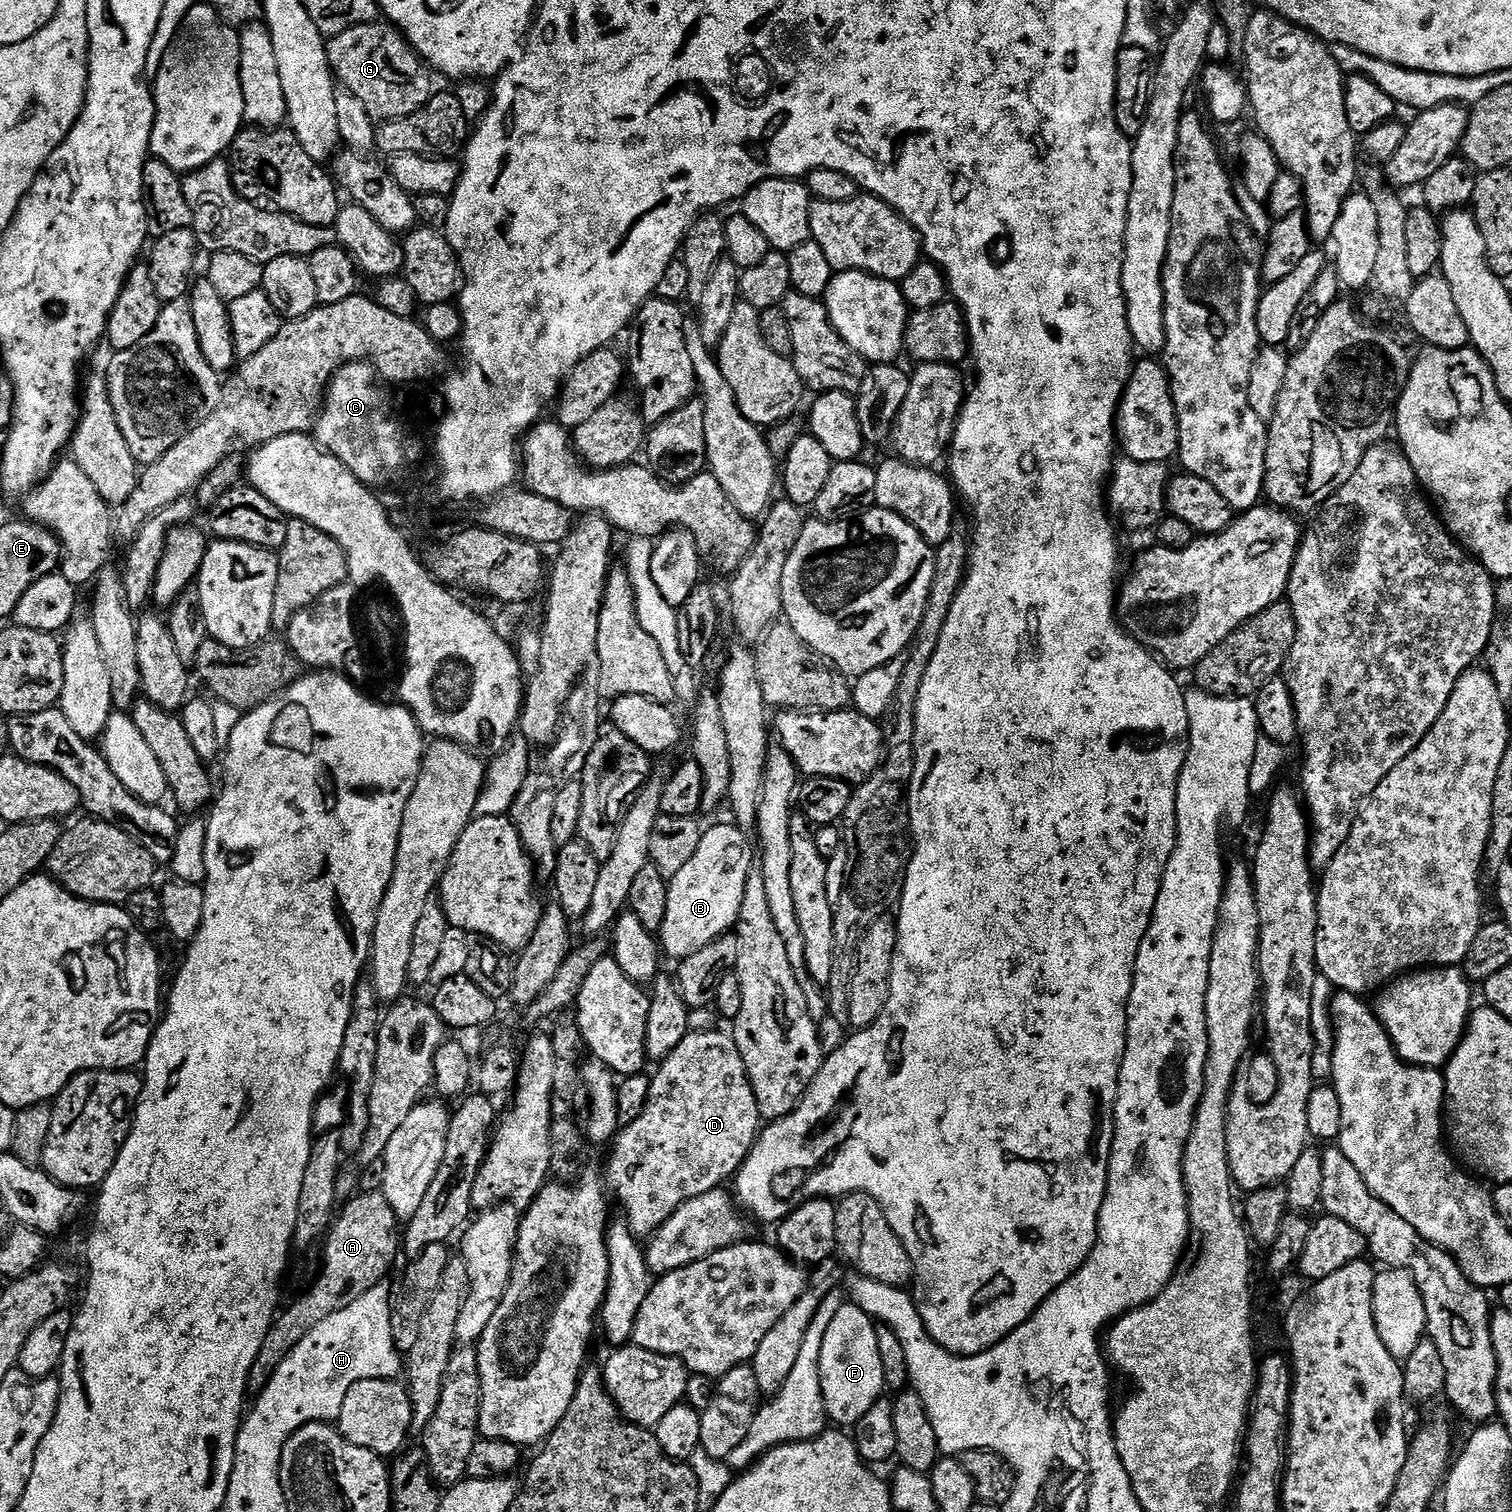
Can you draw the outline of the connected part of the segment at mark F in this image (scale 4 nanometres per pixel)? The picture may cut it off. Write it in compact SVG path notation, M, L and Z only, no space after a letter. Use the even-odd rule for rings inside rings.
M846 1302L834 1314L826 1329L826 1338L822 1338L820 1355L820 1397L824 1400L824 1411L833 1425L854 1426L881 1399L884 1392L884 1356L880 1353L880 1336L876 1333L877 1325L872 1317L867 1316L857 1304Z

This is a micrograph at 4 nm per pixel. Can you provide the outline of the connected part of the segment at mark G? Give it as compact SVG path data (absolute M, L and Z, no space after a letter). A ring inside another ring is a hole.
M387 22L354 26L342 34L331 37L327 41L327 50L333 76L347 92L354 94L354 98L358 98L358 102L362 102L362 106L366 106L366 114L370 114L370 118L374 121L383 122L406 118L422 106L426 106L426 102L434 95L433 69L420 59L415 48L409 44L399 28Z

